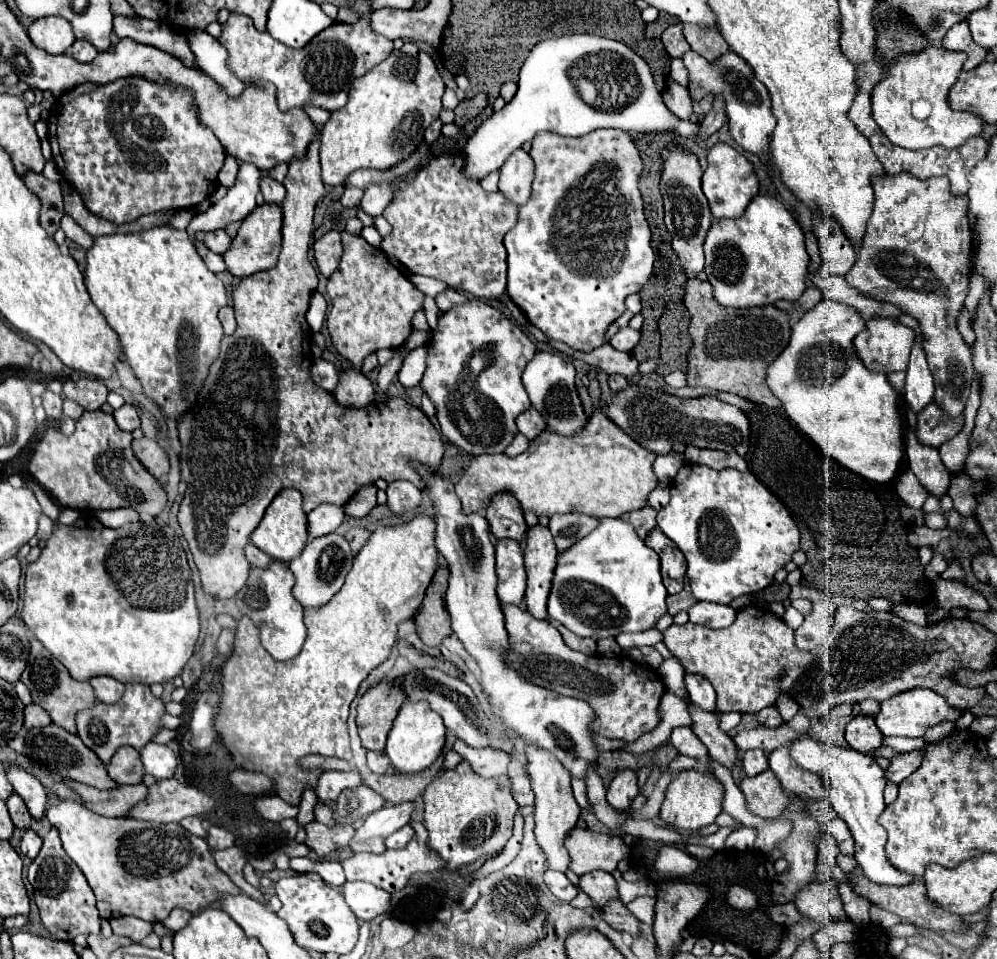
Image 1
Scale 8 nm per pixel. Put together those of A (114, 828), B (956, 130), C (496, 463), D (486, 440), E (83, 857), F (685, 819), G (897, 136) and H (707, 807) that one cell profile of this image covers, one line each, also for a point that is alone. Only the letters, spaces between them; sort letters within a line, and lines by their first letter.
A E
B G
C
D
F H

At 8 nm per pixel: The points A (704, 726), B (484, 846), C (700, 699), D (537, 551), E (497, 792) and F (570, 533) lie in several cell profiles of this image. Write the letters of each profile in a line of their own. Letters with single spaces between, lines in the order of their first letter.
A
B E
C
D
F

